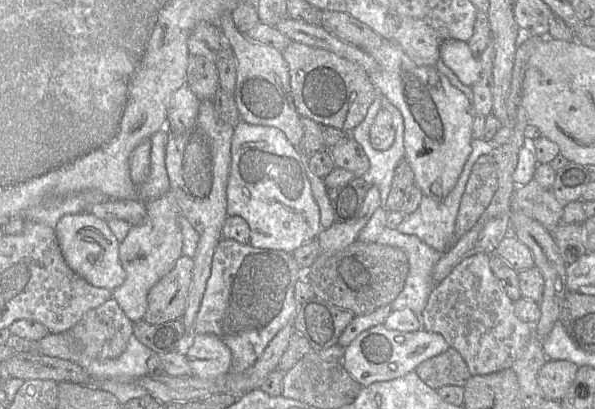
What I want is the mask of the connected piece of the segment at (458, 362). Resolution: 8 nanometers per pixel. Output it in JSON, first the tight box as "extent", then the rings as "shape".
{"extent":[416,346,472,390],"shape":[[[451,346],[447,351],[422,362],[416,373],[435,390],[447,385],[464,387],[472,376],[465,359]]]}

